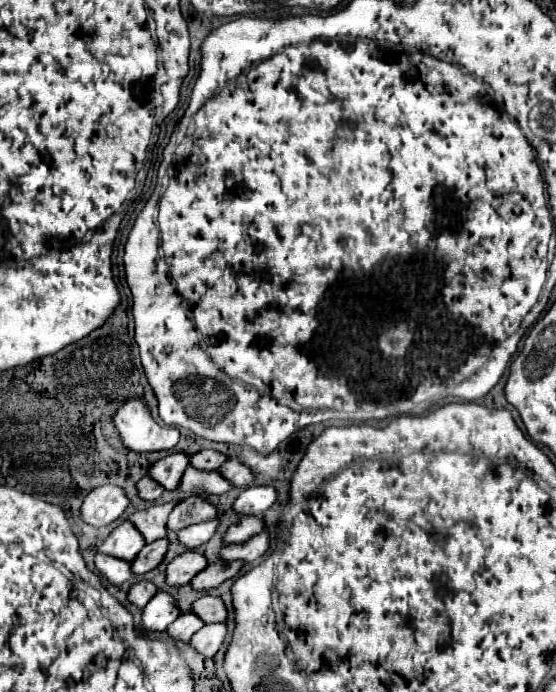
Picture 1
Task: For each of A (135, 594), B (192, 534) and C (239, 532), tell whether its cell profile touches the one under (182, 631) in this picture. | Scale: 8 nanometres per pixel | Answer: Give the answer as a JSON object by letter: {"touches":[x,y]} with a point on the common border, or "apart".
{"A":"apart","B":"apart","C":"apart"}

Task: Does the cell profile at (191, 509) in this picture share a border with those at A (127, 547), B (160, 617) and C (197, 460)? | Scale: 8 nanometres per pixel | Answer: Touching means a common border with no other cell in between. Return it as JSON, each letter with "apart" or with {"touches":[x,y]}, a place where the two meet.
{"A":"apart","B":"apart","C":"apart"}

